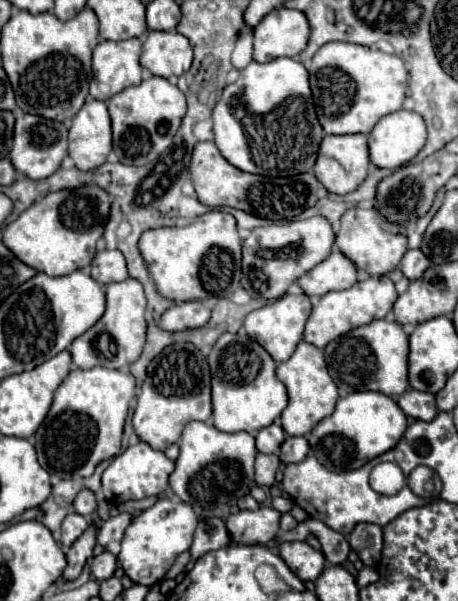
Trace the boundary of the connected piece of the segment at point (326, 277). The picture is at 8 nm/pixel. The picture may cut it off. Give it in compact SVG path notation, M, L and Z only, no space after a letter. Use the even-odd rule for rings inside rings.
M333 250L329 258L299 278L299 286L307 296L323 296L331 290L345 290L357 282L355 264L341 252Z

